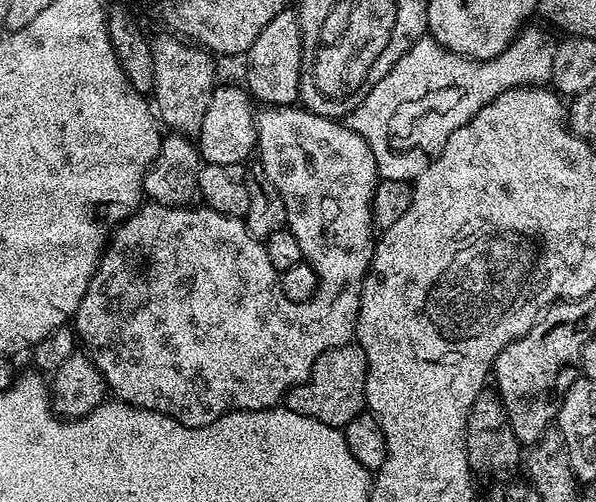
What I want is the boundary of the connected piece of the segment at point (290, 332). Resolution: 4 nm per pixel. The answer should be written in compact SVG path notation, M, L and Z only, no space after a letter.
M143 204L130 218L120 222L108 241L107 249L103 251L89 288L85 288L85 296L73 319L78 341L87 345L86 353L90 361L103 373L106 389L108 386L116 399L144 406L147 410L159 410L186 426L213 424L213 420L232 410L265 410L274 407L288 390L311 375L317 356L335 346L331 343L331 334L339 338L339 346L346 346L355 338L355 326L347 326L347 334L339 334L339 330L335 330L335 326L339 326L339 318L335 318L335 314L331 314L331 326L323 322L323 314L315 314L315 318L307 314L307 318L303 318L303 302L289 300L279 291L279 274L273 264L269 264L266 245L248 232L243 218L230 218L206 208L195 209Z

